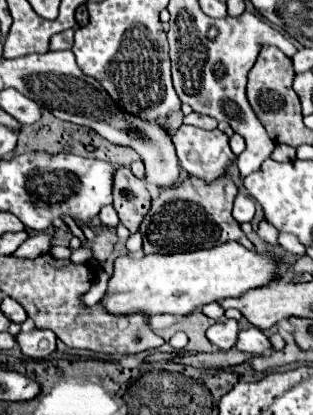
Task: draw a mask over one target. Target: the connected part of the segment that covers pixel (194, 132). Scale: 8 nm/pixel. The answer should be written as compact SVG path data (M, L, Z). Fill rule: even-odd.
M182 125L172 135L172 143L176 145L182 169L208 183L222 177L236 161L236 155L228 145L228 135L220 129L204 131L192 125Z

